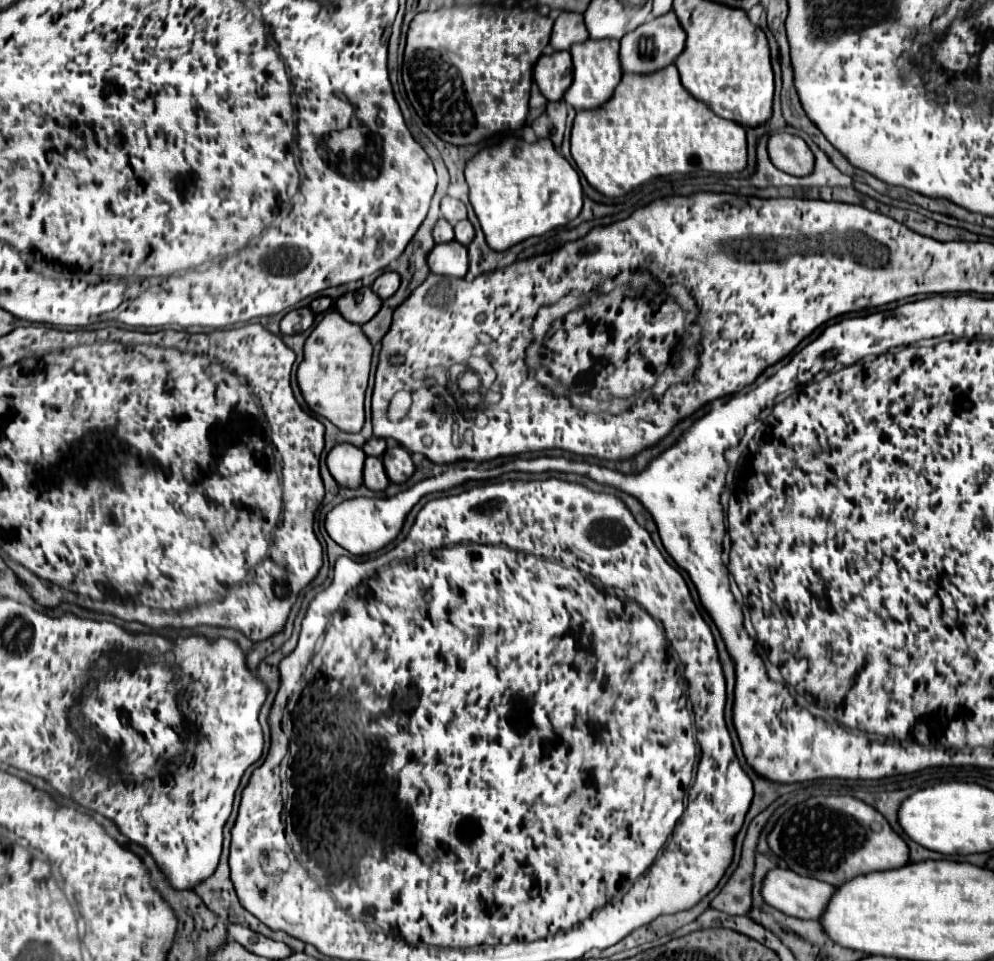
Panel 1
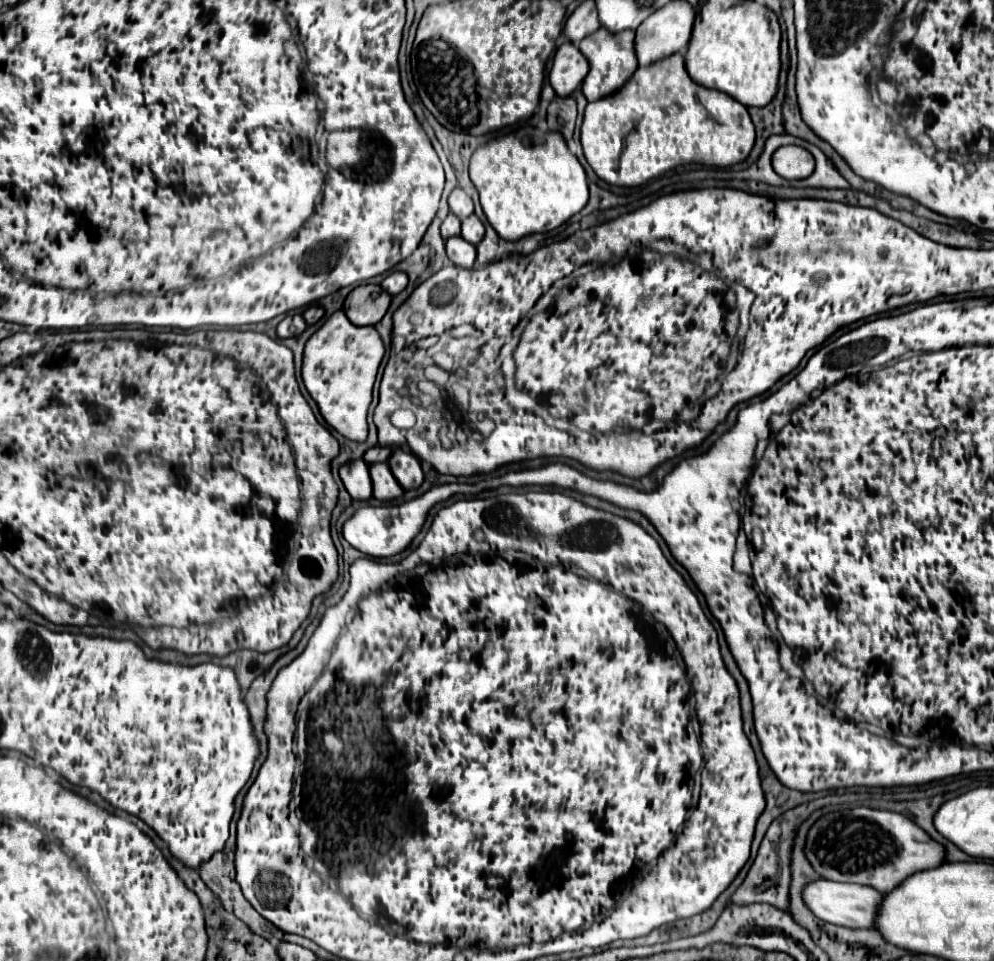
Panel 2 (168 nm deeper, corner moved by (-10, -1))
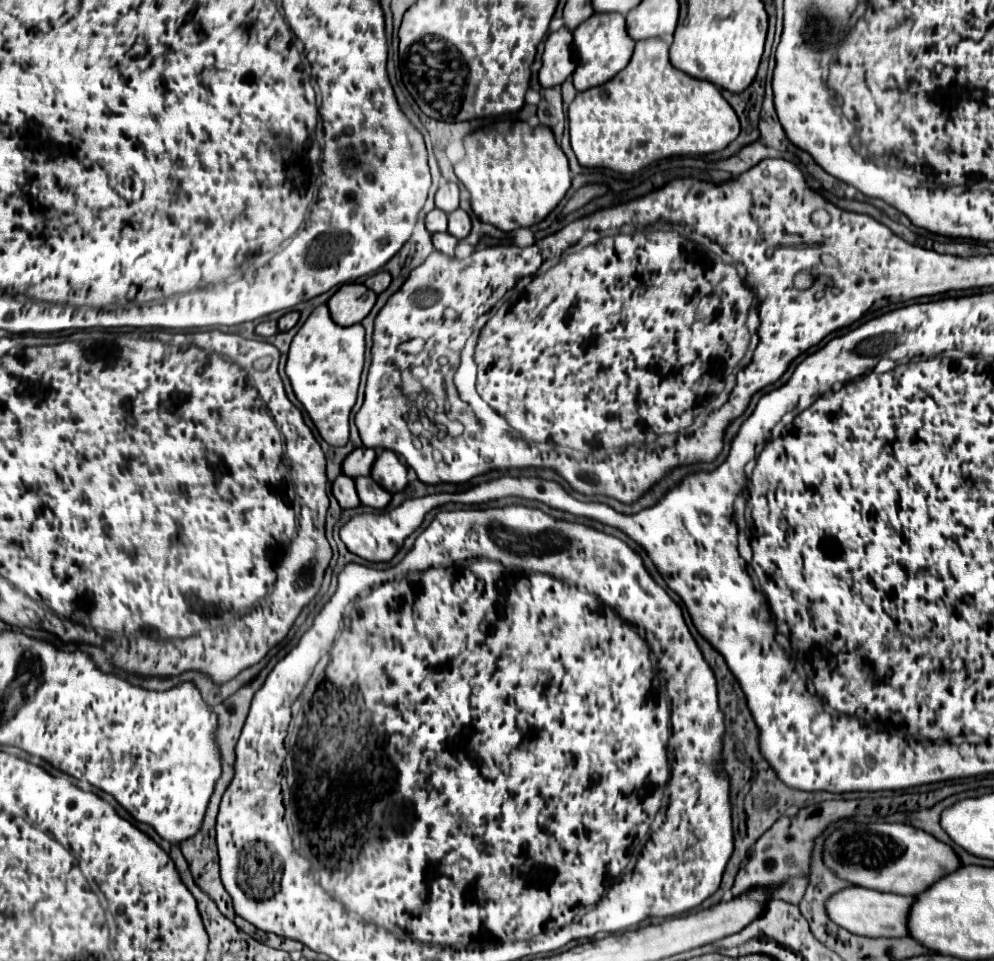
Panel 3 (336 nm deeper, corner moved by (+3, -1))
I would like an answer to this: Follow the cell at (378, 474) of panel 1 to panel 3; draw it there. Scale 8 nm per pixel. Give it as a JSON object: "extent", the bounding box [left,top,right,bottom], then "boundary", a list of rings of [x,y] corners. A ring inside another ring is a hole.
{"extent":[356,476,390,508],"boundary":[[[358,476],[356,478],[356,490],[360,496],[360,502],[370,508],[386,508],[390,502],[390,492],[386,492],[380,484],[372,480],[372,476]]]}

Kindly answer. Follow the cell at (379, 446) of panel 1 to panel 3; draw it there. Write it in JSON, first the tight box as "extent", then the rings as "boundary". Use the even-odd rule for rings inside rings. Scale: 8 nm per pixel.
{"extent":[342,448,376,478],"boundary":[[[356,448],[354,452],[350,452],[344,460],[342,472],[356,478],[356,476],[368,476],[370,468],[374,464],[376,452],[372,448]]]}

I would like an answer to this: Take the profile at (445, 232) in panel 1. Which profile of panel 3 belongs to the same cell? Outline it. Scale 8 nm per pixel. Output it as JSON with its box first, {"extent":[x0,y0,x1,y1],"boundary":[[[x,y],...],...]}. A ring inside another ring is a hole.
{"extent":[426,208,448,234],"boundary":[[[434,208],[434,210],[428,212],[428,216],[426,216],[426,230],[428,230],[430,234],[446,232],[446,222],[448,222],[448,216],[446,216],[442,210]]]}

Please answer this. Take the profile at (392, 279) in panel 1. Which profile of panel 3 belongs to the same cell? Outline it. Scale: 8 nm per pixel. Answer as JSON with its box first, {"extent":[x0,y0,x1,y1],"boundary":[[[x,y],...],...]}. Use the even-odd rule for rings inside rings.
{"extent":[364,270,390,294],"boundary":[[[380,270],[380,272],[376,272],[376,274],[372,274],[364,284],[370,288],[370,290],[374,290],[376,294],[380,294],[380,292],[384,292],[388,286],[390,286],[390,274],[386,272],[386,270]]]}

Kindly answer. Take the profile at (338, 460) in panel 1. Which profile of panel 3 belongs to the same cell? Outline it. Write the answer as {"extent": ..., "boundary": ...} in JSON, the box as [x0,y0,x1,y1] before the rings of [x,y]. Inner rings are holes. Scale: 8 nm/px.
{"extent":[332,474,360,508],"boundary":[[[340,474],[334,484],[332,484],[332,494],[338,500],[338,504],[342,508],[356,508],[360,504],[356,488],[354,488],[354,480],[346,474]]]}

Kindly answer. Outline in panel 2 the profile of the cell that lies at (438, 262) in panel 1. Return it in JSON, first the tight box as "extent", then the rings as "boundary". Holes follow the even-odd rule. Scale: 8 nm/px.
{"extent":[445,236,475,268],"boundary":[[[453,236],[449,240],[445,240],[445,248],[447,248],[447,256],[455,266],[461,268],[473,268],[475,262],[475,246],[469,244],[467,240],[463,240],[461,236]]]}

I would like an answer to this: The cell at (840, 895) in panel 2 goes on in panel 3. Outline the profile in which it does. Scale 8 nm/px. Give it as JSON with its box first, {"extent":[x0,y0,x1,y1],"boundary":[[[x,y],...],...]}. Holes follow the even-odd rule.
{"extent":[824,886,912,938],"boundary":[[[852,886],[852,888],[842,888],[834,892],[824,902],[824,910],[834,924],[846,928],[852,934],[870,936],[870,938],[878,938],[878,936],[900,938],[900,936],[906,936],[906,914],[908,914],[910,904],[912,904],[912,896],[884,894],[878,890],[864,888],[864,886]]]}

